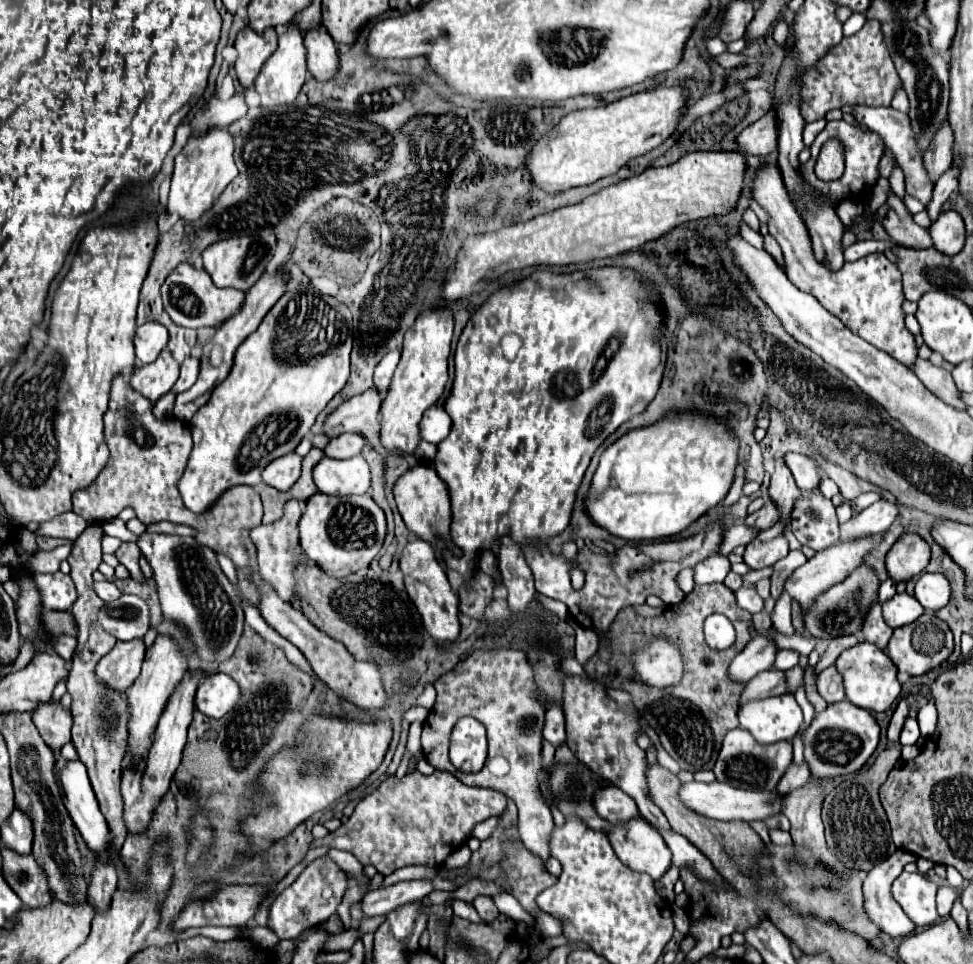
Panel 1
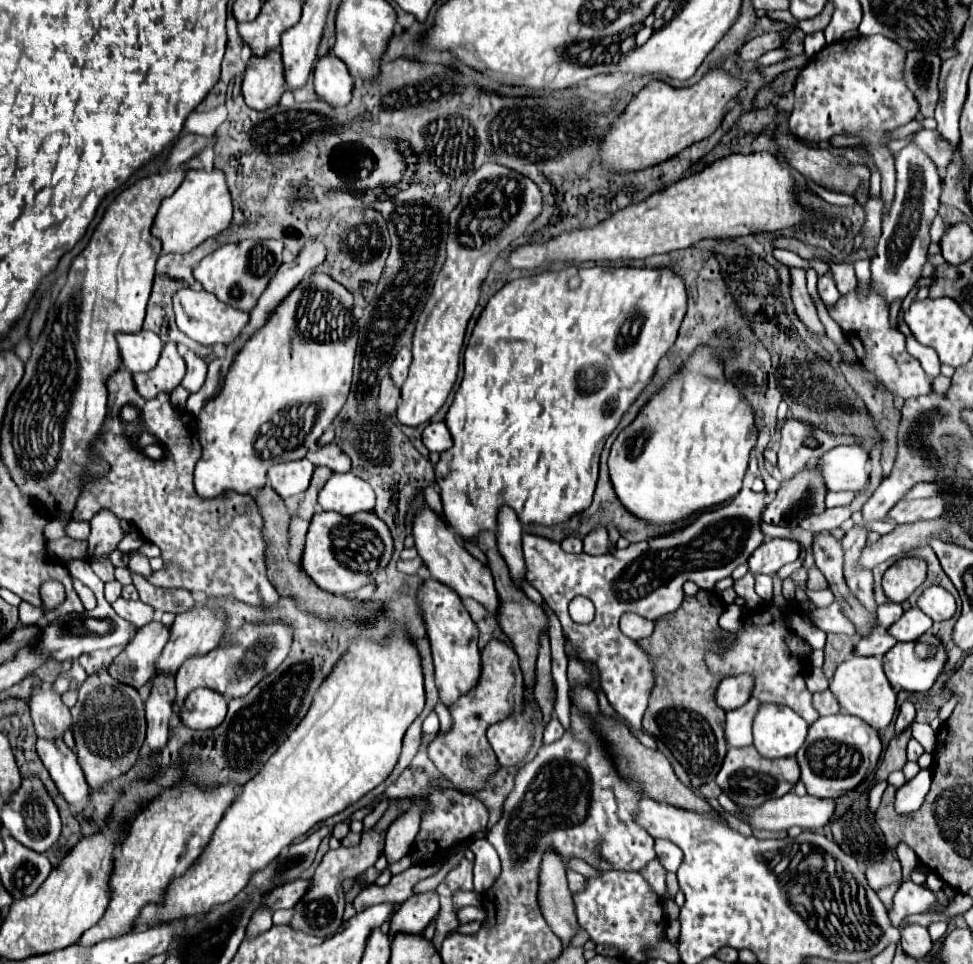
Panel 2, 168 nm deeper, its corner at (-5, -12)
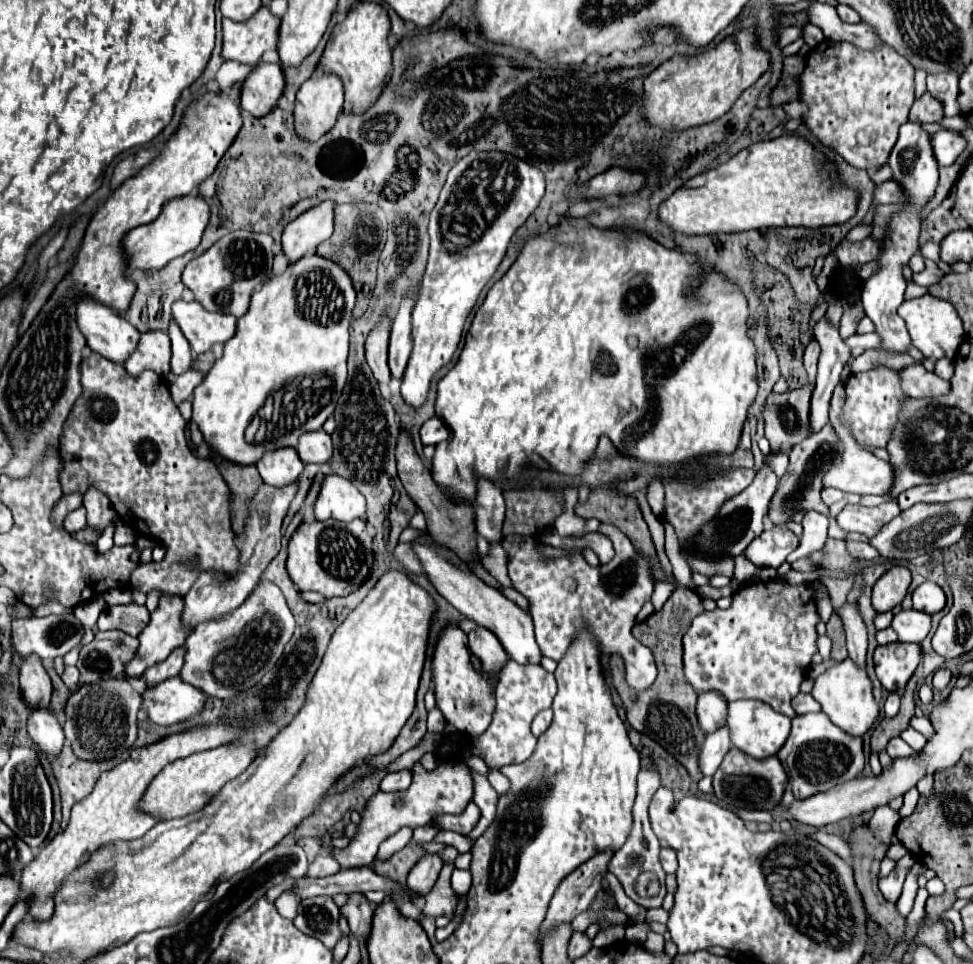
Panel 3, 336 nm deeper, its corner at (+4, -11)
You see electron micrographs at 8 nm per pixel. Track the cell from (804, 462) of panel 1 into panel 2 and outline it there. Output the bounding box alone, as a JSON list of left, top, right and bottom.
[821,446,867,492]

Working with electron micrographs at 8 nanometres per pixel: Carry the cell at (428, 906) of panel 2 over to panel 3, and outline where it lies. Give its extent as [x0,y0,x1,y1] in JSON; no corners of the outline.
[408,853,444,895]

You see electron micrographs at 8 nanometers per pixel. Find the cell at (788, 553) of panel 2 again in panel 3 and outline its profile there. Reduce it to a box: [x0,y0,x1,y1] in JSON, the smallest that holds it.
[746,527,798,567]

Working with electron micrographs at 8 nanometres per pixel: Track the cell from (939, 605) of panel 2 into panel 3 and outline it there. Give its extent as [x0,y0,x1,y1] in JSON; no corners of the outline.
[912,581,946,615]

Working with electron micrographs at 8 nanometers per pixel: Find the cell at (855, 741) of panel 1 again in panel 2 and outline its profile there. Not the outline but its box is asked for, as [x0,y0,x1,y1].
[797,714,881,798]

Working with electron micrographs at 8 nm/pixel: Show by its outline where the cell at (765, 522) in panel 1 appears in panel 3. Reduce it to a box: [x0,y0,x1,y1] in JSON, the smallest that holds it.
[768,425,844,525]

